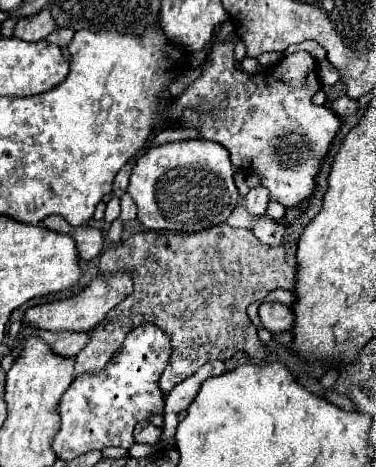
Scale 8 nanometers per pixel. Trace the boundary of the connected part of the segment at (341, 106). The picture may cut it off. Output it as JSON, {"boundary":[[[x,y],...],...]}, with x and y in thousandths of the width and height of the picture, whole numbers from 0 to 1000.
{"boundary":[[[912,206],[912,210],[902,210],[902,214],[891,214],[886,218],[886,227],[880,227],[907,253],[918,253],[918,248],[934,248],[934,244],[944,244],[949,240],[949,214],[939,214],[939,210],[928,210],[928,206]]]}

